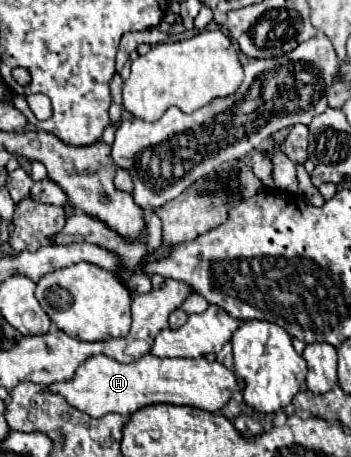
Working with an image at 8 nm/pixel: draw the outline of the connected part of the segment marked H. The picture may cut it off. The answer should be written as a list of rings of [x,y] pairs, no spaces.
[[[150,353],[132,361],[118,363],[106,355],[94,355],[84,361],[76,375],[68,383],[54,383],[50,391],[56,391],[66,397],[66,401],[88,413],[90,417],[102,417],[108,413],[132,415],[142,407],[172,403],[172,405],[192,405],[202,411],[216,413],[228,405],[232,395],[242,393],[246,387],[244,379],[236,377],[234,371],[226,369],[218,361],[200,359],[160,359]]]

